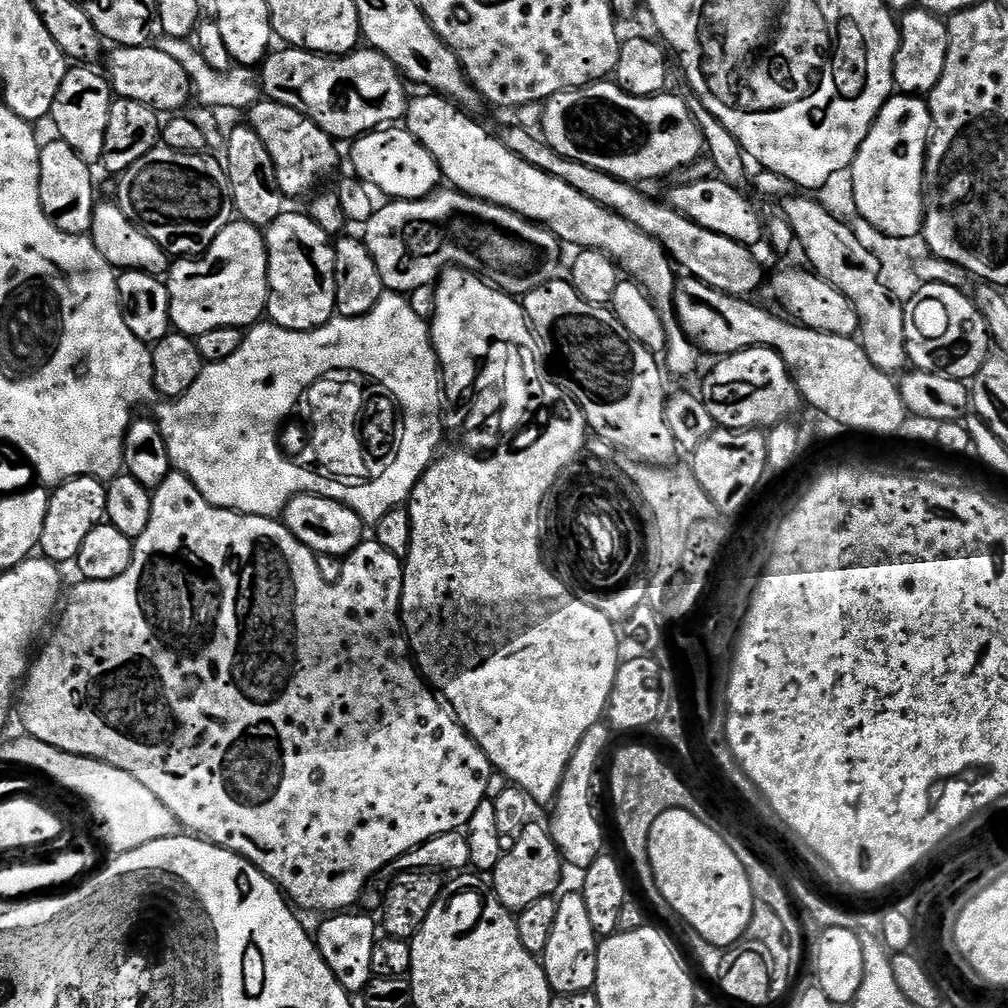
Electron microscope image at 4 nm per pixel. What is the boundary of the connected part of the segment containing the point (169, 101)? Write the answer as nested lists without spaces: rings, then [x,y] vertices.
[[[119,46],[107,53],[108,69],[106,75],[111,83],[112,91],[121,100],[142,102],[155,108],[161,114],[172,114],[179,104],[187,105],[190,100],[190,85],[183,63],[173,53],[164,52],[158,46],[142,48],[122,48]]]

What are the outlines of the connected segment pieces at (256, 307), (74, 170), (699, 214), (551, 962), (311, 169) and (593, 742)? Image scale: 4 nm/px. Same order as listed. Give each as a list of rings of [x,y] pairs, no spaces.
[[[239,218],[214,238],[204,255],[180,258],[166,276],[171,327],[190,337],[230,326],[241,330],[257,323],[268,307],[268,246],[259,228]]]
[[[52,138],[49,144],[45,143],[40,150],[40,197],[42,210],[58,230],[75,236],[88,236],[92,230],[94,210],[98,203],[96,188],[92,185],[93,169],[65,140]]]
[[[713,178],[696,181],[693,184],[677,183],[666,197],[669,208],[678,214],[690,218],[698,226],[706,230],[714,230],[714,234],[722,234],[722,238],[730,238],[739,244],[756,246],[759,240],[766,236],[766,220],[756,213],[756,208],[740,193],[741,189],[735,184],[727,184],[724,180]]]
[[[565,891],[558,899],[558,914],[554,918],[554,930],[546,941],[546,950],[542,954],[542,963],[546,978],[556,996],[573,996],[583,992],[592,992],[598,978],[598,937],[590,923],[590,913],[579,891]]]
[[[261,98],[254,107],[247,109],[246,116],[247,123],[256,131],[258,138],[262,138],[262,146],[266,146],[274,162],[278,186],[285,197],[307,197],[317,187],[315,184],[319,180],[326,179],[335,170],[337,145],[332,137],[325,134],[306,114],[290,106],[282,106],[273,100]]]
[[[604,722],[590,726],[590,730],[586,730],[586,738],[578,742],[578,750],[574,750],[574,758],[570,758],[566,766],[566,774],[550,808],[552,811],[550,831],[554,842],[565,865],[572,867],[573,864],[577,870],[591,866],[605,851],[604,828],[600,825],[600,816],[596,813],[595,802],[592,801],[592,779],[595,778],[596,767],[599,766],[600,759],[608,748],[608,732],[610,733],[609,725]]]

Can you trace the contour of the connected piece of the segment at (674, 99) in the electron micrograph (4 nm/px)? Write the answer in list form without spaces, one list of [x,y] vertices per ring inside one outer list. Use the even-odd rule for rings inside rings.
[[[597,82],[584,88],[572,88],[569,92],[559,92],[544,103],[544,120],[542,139],[558,154],[570,158],[574,162],[582,162],[586,166],[594,166],[594,170],[602,170],[619,180],[641,182],[640,180],[656,180],[659,176],[679,173],[681,169],[705,155],[704,139],[698,130],[698,122],[688,109],[687,99],[682,95],[668,96],[632,96],[617,83]]]

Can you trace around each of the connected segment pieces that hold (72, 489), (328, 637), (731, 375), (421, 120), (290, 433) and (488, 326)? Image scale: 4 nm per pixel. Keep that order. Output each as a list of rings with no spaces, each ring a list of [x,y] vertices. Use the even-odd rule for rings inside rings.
[[[79,476],[68,480],[65,484],[57,484],[51,489],[46,510],[46,522],[42,522],[42,538],[40,539],[39,555],[51,560],[57,566],[75,561],[78,550],[82,550],[82,542],[100,524],[105,523],[106,494],[108,489],[105,481],[95,480],[89,476]]]
[[[175,470],[169,472],[164,481],[152,492],[152,505],[150,506],[150,522],[146,530],[142,530],[140,536],[135,537],[132,545],[132,561],[126,566],[126,574],[122,574],[113,580],[85,580],[72,588],[72,593],[67,593],[59,613],[60,625],[56,633],[48,640],[44,652],[35,653],[34,659],[29,663],[27,673],[18,688],[18,712],[20,708],[20,720],[24,723],[23,731],[27,735],[38,738],[50,746],[54,746],[63,752],[69,752],[75,756],[89,756],[91,760],[101,760],[118,770],[126,770],[180,824],[181,829],[187,830],[191,835],[199,836],[201,840],[211,840],[213,844],[229,848],[231,852],[239,852],[246,860],[262,870],[270,879],[274,880],[280,891],[297,909],[305,908],[308,912],[324,912],[320,914],[339,914],[351,909],[359,901],[364,892],[364,887],[379,874],[383,868],[387,869],[395,860],[402,858],[407,852],[413,852],[418,846],[422,846],[430,838],[438,838],[447,832],[458,832],[467,829],[470,818],[474,818],[474,810],[485,799],[486,784],[494,771],[492,763],[486,758],[486,754],[472,741],[471,736],[464,731],[460,721],[452,715],[451,711],[438,699],[437,693],[426,683],[416,667],[408,647],[406,633],[400,619],[400,599],[402,598],[402,586],[404,585],[404,565],[401,557],[390,554],[386,546],[382,546],[375,538],[365,539],[344,560],[344,569],[340,575],[340,581],[336,584],[327,584],[318,570],[316,553],[310,551],[305,544],[298,542],[294,534],[279,519],[271,516],[243,516],[240,512],[234,512],[231,508],[216,508],[186,478],[182,472]]]
[[[747,348],[741,352],[731,352],[728,356],[719,357],[716,365],[704,376],[704,385],[698,389],[698,395],[704,401],[706,410],[710,410],[710,418],[721,428],[758,428],[769,430],[792,418],[802,408],[800,391],[788,373],[786,362],[773,348]]]
[[[439,94],[413,95],[408,102],[406,127],[438,162],[441,177],[457,192],[464,192],[479,200],[502,206],[514,214],[526,217],[544,228],[549,228],[560,239],[561,245],[573,244],[576,250],[604,252],[631,279],[648,291],[668,335],[666,368],[676,376],[688,376],[700,364],[701,353],[680,328],[674,311],[674,297],[678,287],[677,269],[664,247],[650,234],[642,234],[638,226],[630,226],[626,218],[598,206],[586,194],[566,186],[562,178],[530,166],[518,154],[511,152],[499,135],[487,132],[476,120],[471,120],[465,109],[445,100]],[[676,271],[676,272],[675,272]],[[669,368],[669,369],[668,369]]]
[[[330,368],[309,380],[302,396],[292,403],[282,417],[283,424],[273,433],[280,457],[302,468],[307,475],[327,480],[342,488],[365,488],[379,482],[399,459],[407,412],[399,396],[392,392],[378,376],[358,368]]]
[[[455,266],[444,269],[434,287],[436,297],[430,331],[432,349],[440,364],[442,388],[452,388],[452,392],[465,388],[464,384],[472,380],[472,372],[476,372],[476,360],[488,352],[492,340],[516,340],[516,344],[524,344],[524,356],[538,356],[536,336],[517,297],[492,287],[483,276]]]

